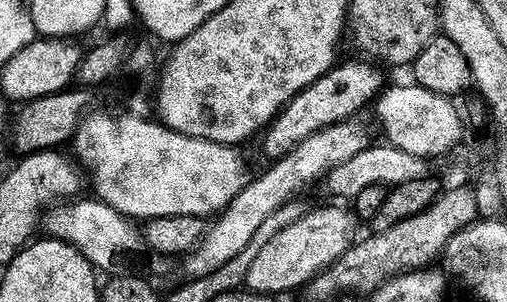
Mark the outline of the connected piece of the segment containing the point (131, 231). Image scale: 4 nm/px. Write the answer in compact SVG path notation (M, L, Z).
M70 199L65 203L55 204L58 205L55 209L54 206L47 208L44 214L45 232L57 241L67 241L72 247L76 247L76 251L80 251L80 255L84 255L84 259L88 259L95 267L110 265L117 253L130 253L140 245L140 233L131 218L125 217L103 201L82 200Z

